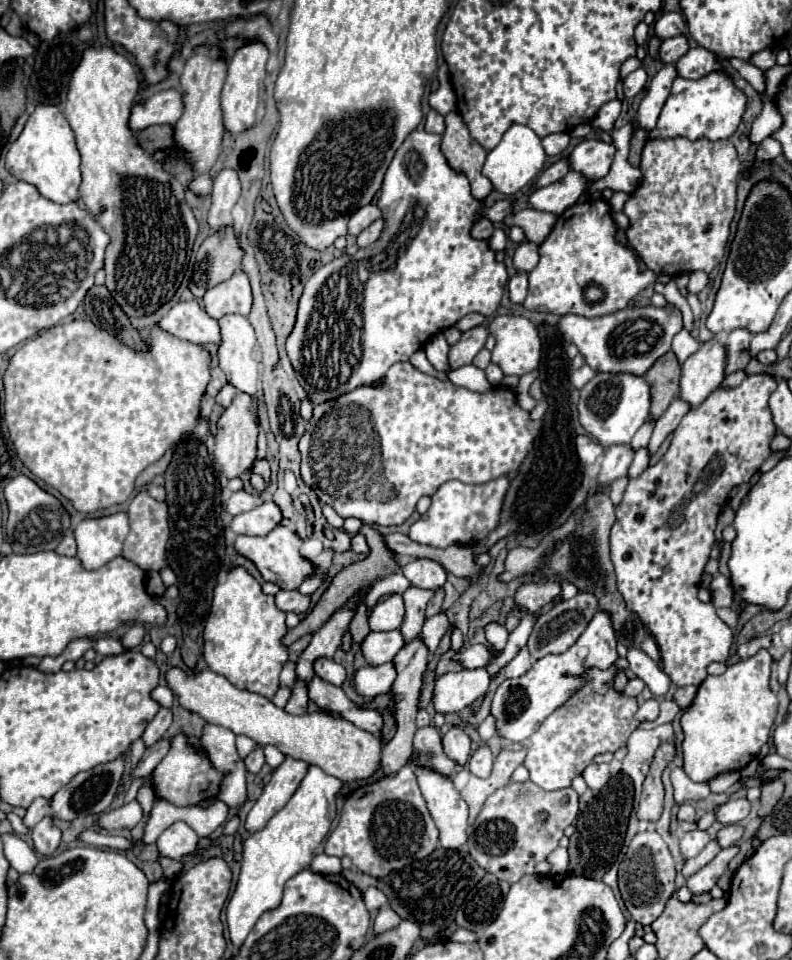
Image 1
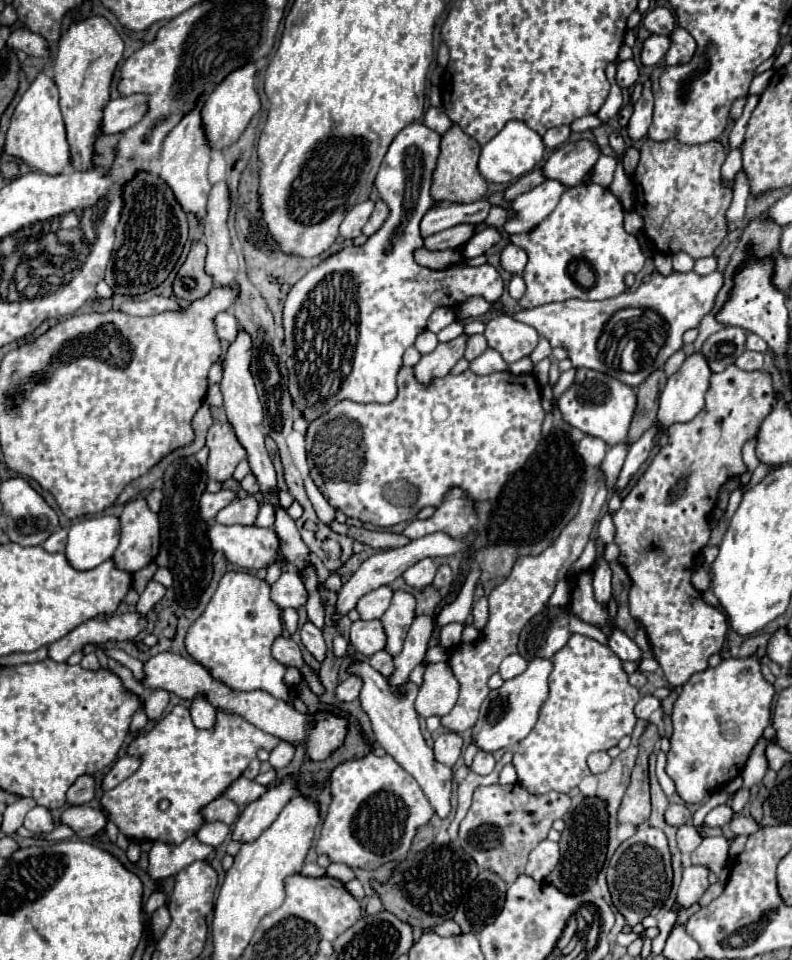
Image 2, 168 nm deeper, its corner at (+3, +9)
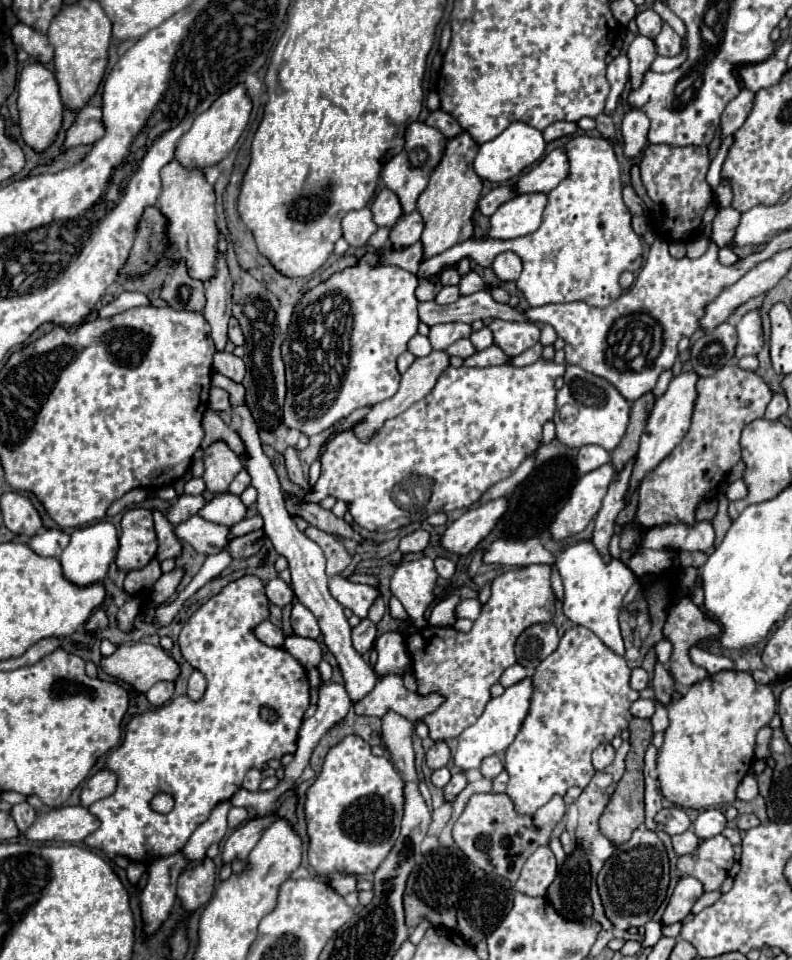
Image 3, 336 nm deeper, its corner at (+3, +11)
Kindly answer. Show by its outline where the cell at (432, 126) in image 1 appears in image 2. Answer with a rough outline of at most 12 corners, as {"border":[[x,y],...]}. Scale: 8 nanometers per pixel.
{"border":[[430,107],[424,125],[442,135],[450,129],[442,107]]}

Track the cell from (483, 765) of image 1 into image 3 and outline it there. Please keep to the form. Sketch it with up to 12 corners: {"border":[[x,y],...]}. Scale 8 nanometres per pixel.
{"border":[[496,757],[482,761],[482,775],[494,779],[504,769],[502,761]]}

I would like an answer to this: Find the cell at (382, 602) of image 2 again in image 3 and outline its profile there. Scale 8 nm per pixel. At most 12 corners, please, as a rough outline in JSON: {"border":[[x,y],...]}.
{"border":[[342,575],[328,579],[330,595],[364,619],[378,591]]}

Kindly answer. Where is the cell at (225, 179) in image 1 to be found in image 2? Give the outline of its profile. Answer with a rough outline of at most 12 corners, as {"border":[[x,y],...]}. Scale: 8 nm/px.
{"border":[[212,185],[204,241],[206,273],[230,285],[228,211],[230,187]]}

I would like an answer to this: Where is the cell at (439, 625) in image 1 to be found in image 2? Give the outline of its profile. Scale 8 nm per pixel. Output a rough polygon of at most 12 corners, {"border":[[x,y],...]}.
{"border":[[418,615],[402,653],[394,657],[394,675],[408,679],[424,661],[434,619]]}

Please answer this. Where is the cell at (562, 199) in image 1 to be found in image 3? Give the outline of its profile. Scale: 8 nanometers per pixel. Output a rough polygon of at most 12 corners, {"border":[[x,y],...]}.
{"border":[[544,193],[514,197],[490,217],[488,239],[534,233]]}

